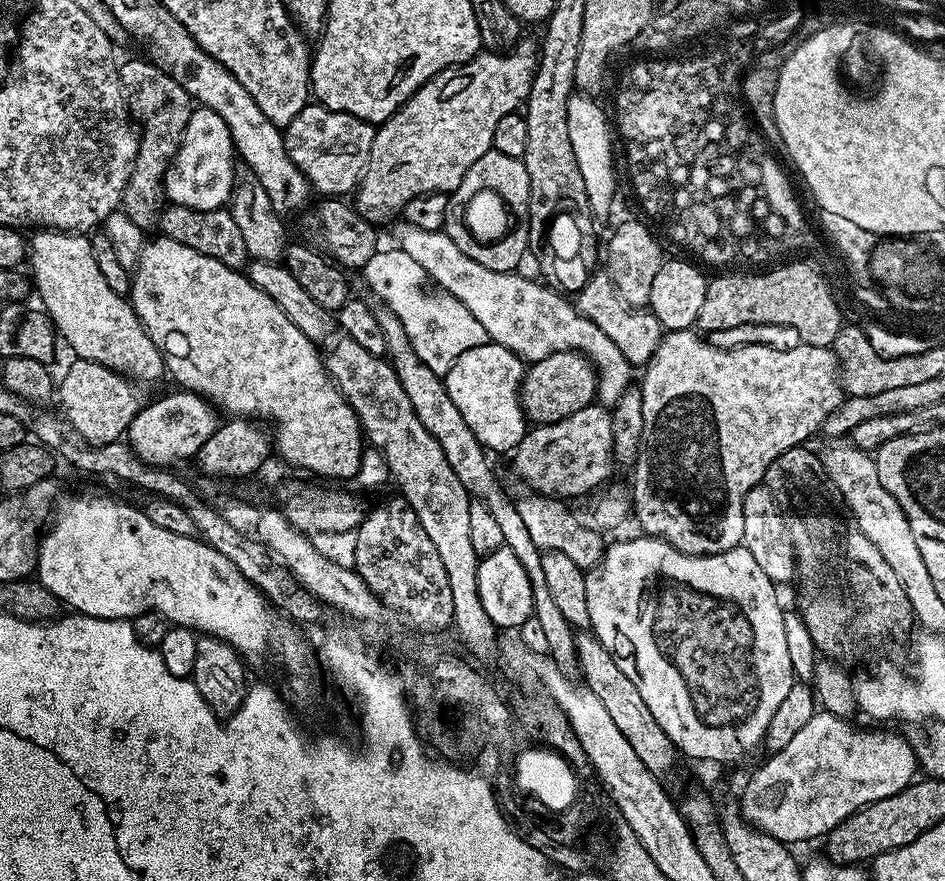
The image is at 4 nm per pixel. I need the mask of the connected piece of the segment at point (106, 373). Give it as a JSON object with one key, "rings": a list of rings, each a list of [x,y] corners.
{"rings":[[[79,358],[58,380],[58,400],[68,427],[72,428],[88,444],[115,444],[127,433],[130,422],[140,411],[141,401],[136,401],[136,392],[131,383],[120,373]]]}

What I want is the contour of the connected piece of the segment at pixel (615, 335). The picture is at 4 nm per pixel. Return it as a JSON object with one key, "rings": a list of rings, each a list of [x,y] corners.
{"rings":[[[597,271],[586,287],[575,293],[574,303],[581,314],[590,318],[594,326],[598,326],[598,330],[602,330],[602,334],[606,334],[606,338],[610,338],[610,342],[614,342],[614,346],[622,350],[622,354],[632,365],[647,365],[654,350],[660,345],[662,329],[658,318],[650,310],[633,310],[625,304],[607,271]]]}

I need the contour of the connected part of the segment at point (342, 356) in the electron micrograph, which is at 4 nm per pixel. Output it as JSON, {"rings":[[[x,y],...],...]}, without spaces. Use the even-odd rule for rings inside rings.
{"rings":[[[347,338],[337,339],[329,352],[324,356],[324,366],[328,370],[340,393],[348,399],[348,404],[354,410],[356,417],[360,419],[360,426],[367,443],[384,454],[384,461],[387,462],[388,473],[391,479],[396,480],[400,485],[399,493],[411,506],[418,520],[422,523],[422,528],[433,542],[434,548],[438,550],[438,556],[445,567],[446,576],[450,583],[450,594],[453,595],[454,620],[453,624],[460,624],[454,632],[464,632],[464,639],[459,643],[468,640],[472,644],[469,655],[476,658],[488,658],[496,650],[496,637],[498,629],[496,625],[488,628],[489,620],[484,620],[486,610],[480,612],[481,600],[476,600],[478,596],[477,566],[480,557],[471,545],[470,537],[470,506],[471,496],[462,482],[458,479],[458,474],[450,466],[446,454],[442,451],[442,446],[434,438],[422,422],[419,421],[414,412],[413,403],[406,395],[406,390],[402,389],[402,384],[398,380],[397,372],[393,370],[391,363],[380,356],[369,354],[367,350],[362,350],[358,342]]]}

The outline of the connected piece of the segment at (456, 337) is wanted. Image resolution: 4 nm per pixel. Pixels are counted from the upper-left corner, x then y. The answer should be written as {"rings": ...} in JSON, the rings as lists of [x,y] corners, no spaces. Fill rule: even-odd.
{"rings":[[[392,246],[390,250],[377,249],[366,262],[362,275],[369,290],[402,322],[415,354],[434,373],[447,375],[453,360],[461,356],[466,349],[489,343],[482,322],[478,322],[466,310],[466,306],[449,292],[440,288],[435,289],[434,293],[428,291],[426,286],[428,287],[429,279],[425,270],[398,246]]]}

